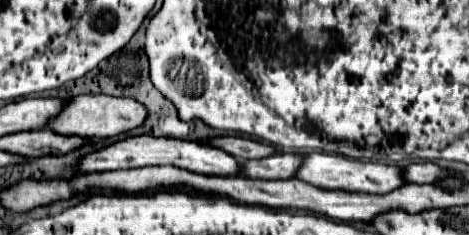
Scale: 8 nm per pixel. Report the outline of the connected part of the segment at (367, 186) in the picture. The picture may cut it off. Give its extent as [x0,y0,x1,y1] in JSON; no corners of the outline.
[297,152,405,194]

